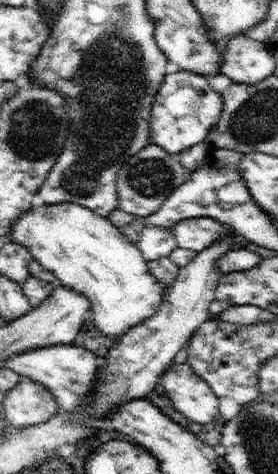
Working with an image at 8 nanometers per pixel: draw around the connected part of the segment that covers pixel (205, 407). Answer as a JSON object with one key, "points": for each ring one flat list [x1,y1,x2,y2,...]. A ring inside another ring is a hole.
{"points":[[188,362,168,367,161,383,174,407,198,424,208,424,220,415,218,397]]}

